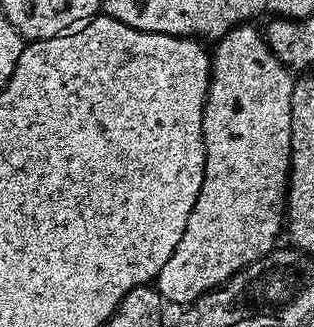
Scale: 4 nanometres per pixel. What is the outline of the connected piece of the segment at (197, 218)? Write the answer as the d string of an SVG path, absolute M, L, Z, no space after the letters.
M248 22L239 24L236 28L230 28L220 38L213 48L211 56L211 81L207 87L207 101L203 107L203 141L205 142L205 178L201 182L201 190L197 194L197 202L189 214L189 222L185 226L185 234L181 234L181 242L177 242L177 250L169 254L169 262L161 266L157 277L157 287L168 305L184 304L190 306L196 300L200 300L206 292L211 292L223 284L231 276L235 276L242 268L247 268L253 262L257 262L262 256L268 256L276 247L275 239L285 224L285 193L287 191L287 178L291 167L291 99L293 98L292 69L285 67L271 53L271 47L267 44L264 35L255 30L256 25Z

